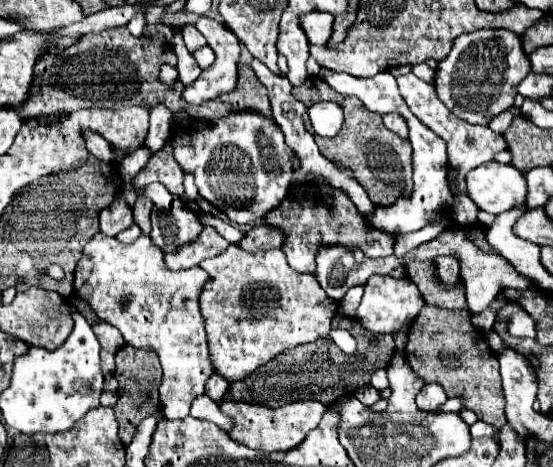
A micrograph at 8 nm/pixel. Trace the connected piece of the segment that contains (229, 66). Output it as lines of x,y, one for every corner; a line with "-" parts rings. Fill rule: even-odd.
201,16
197,19
195,26
205,37
207,44
215,51
217,59
215,59
215,63
213,63
213,67
211,67
209,71
203,71
195,83
191,83
189,87
185,87
181,99
183,99
183,103
189,105
189,107
203,105
203,103
207,103
207,101
211,101
211,99
217,99
217,97
223,95
223,93
235,91
235,87
237,87
237,65
239,65
239,61
241,61
239,39
237,39
237,35
235,35
233,31
229,31
223,23

